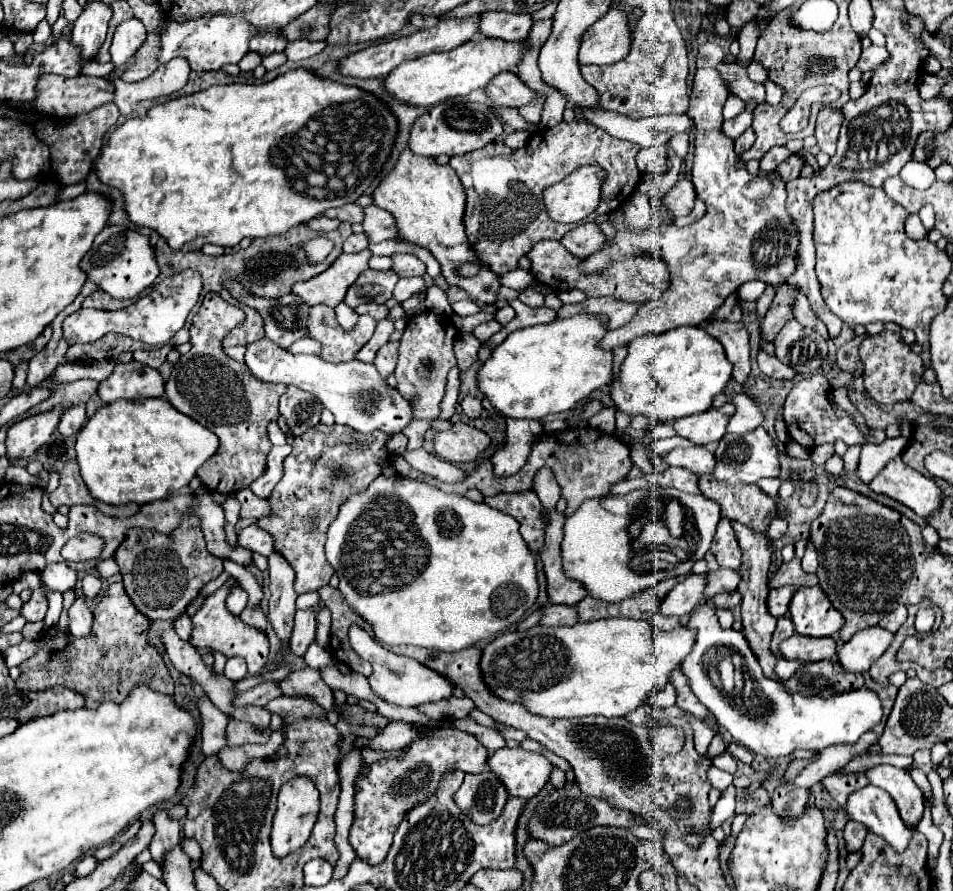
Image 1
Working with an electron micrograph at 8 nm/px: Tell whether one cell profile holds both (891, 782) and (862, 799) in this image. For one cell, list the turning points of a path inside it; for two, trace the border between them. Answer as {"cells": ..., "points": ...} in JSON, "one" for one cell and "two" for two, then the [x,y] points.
{"cells":"two","points":[[870,783],[888,792],[890,799],[893,799],[897,805],[901,820],[907,826],[916,829]]}

